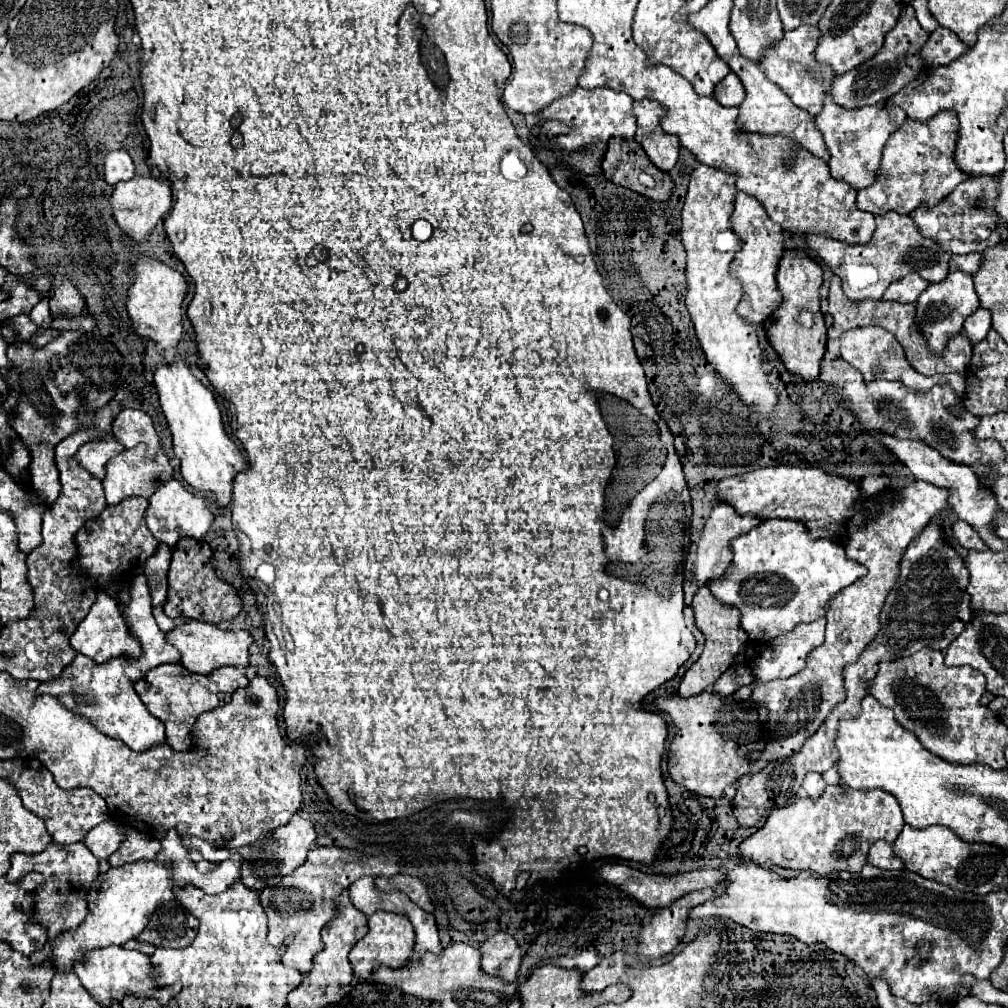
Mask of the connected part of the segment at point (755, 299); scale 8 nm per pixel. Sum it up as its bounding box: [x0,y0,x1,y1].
[732,193,784,325]

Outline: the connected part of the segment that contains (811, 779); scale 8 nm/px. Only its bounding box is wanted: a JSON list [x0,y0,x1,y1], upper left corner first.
[802,773,826,799]

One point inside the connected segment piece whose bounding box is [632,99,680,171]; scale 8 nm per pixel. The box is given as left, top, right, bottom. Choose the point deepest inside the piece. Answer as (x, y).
(663, 149)

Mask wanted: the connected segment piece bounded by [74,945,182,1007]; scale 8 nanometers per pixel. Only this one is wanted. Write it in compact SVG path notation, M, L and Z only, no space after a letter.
M106 947L106 949L96 949L96 951L90 951L86 955L86 959L82 963L76 963L74 965L74 973L78 975L78 979L82 981L82 985L88 989L88 993L100 1001L102 1007L110 1007L114 1001L122 1001L122 997L126 995L134 995L138 999L156 999L160 1001L162 1005L168 1005L170 999L174 999L182 985L180 983L174 983L174 985L168 985L168 987L160 987L156 985L154 981L154 971L150 969L150 957L146 955L140 955L138 951L128 951L124 947Z

